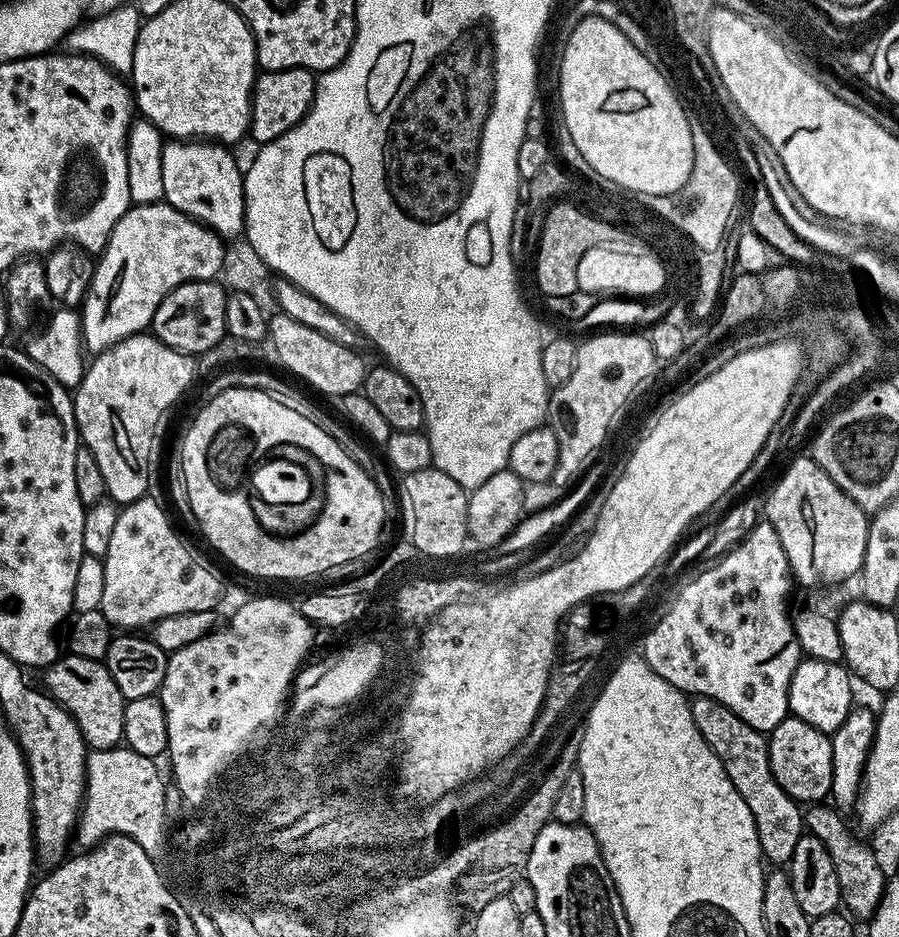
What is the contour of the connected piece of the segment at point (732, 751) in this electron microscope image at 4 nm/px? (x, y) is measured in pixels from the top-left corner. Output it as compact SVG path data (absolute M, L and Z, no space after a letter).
M697 695L690 707L704 741L722 762L730 782L734 782L734 790L738 790L746 806L750 806L750 814L754 814L761 857L772 866L787 865L794 854L794 846L798 846L798 838L806 835L806 825L801 805L790 798L790 794L786 794L782 786L778 786L770 770L767 735L742 722L742 718L734 714L734 710L722 706L722 702L709 696Z

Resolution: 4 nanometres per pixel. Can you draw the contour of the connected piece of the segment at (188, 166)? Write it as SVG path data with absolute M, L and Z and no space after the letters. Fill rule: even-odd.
M169 139L162 150L163 203L178 209L191 220L200 221L222 238L236 238L244 230L244 172L228 152L231 151L225 145L206 140Z

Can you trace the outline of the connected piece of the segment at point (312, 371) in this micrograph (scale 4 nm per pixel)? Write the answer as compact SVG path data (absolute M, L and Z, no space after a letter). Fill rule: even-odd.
M281 312L269 317L268 333L268 340L272 342L281 364L318 391L330 395L330 398L345 396L363 387L368 368L355 349L333 342L318 330L311 330L306 324Z

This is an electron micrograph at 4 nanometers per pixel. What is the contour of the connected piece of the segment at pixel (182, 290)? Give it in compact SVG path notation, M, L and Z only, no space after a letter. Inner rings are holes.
M216 280L186 282L178 286L158 306L150 325L151 335L166 346L185 354L199 354L210 350L226 335L226 300L228 292Z

